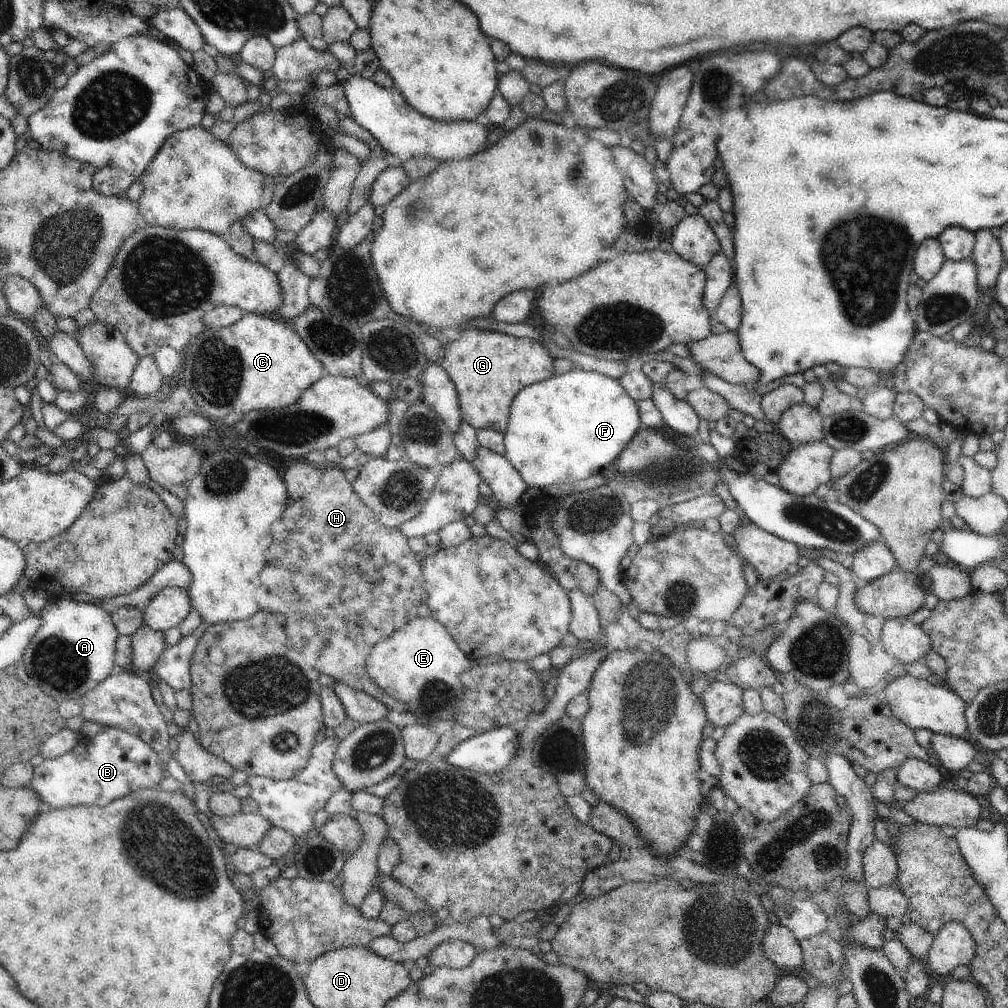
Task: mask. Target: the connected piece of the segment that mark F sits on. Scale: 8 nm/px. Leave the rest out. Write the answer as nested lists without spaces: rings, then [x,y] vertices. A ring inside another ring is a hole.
[[[580,366],[531,386],[526,386],[511,405],[508,430],[504,432],[504,457],[522,474],[530,488],[543,489],[550,484],[578,482],[601,474],[636,436],[642,426],[638,403],[622,388],[618,378],[583,370]]]

